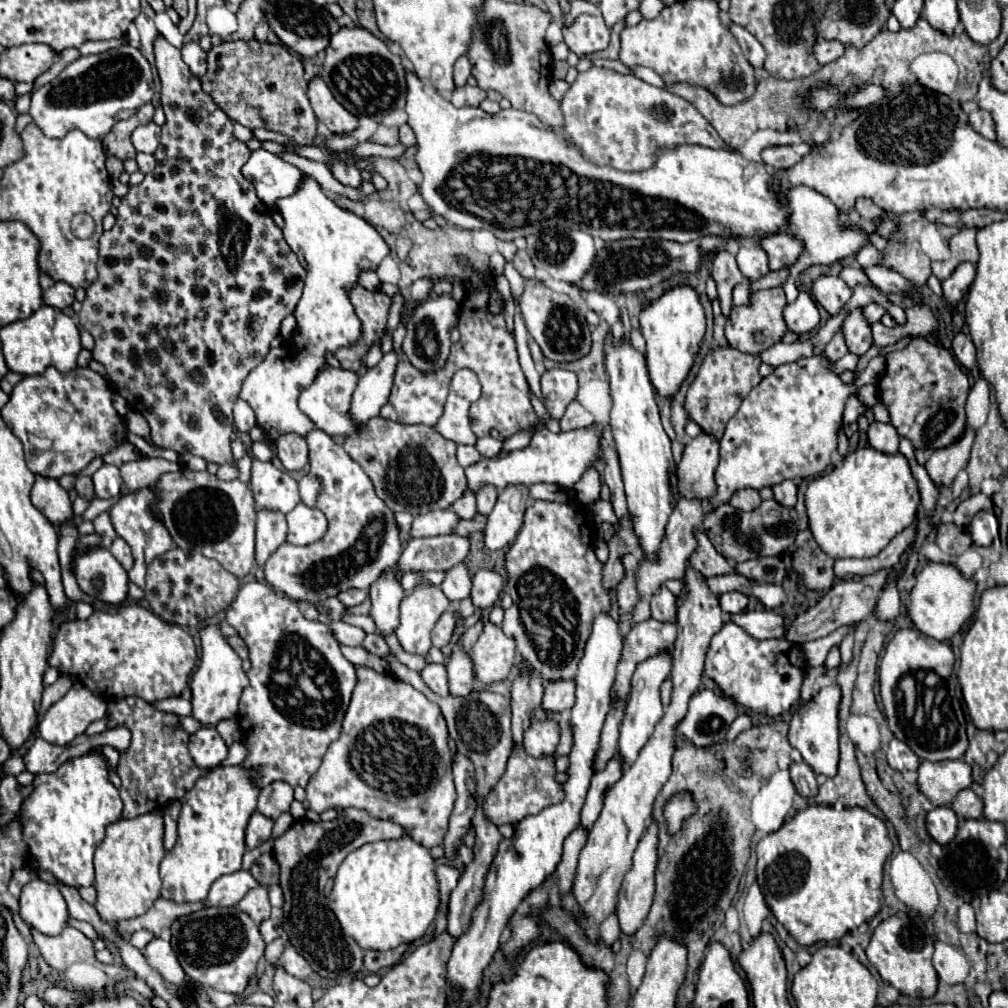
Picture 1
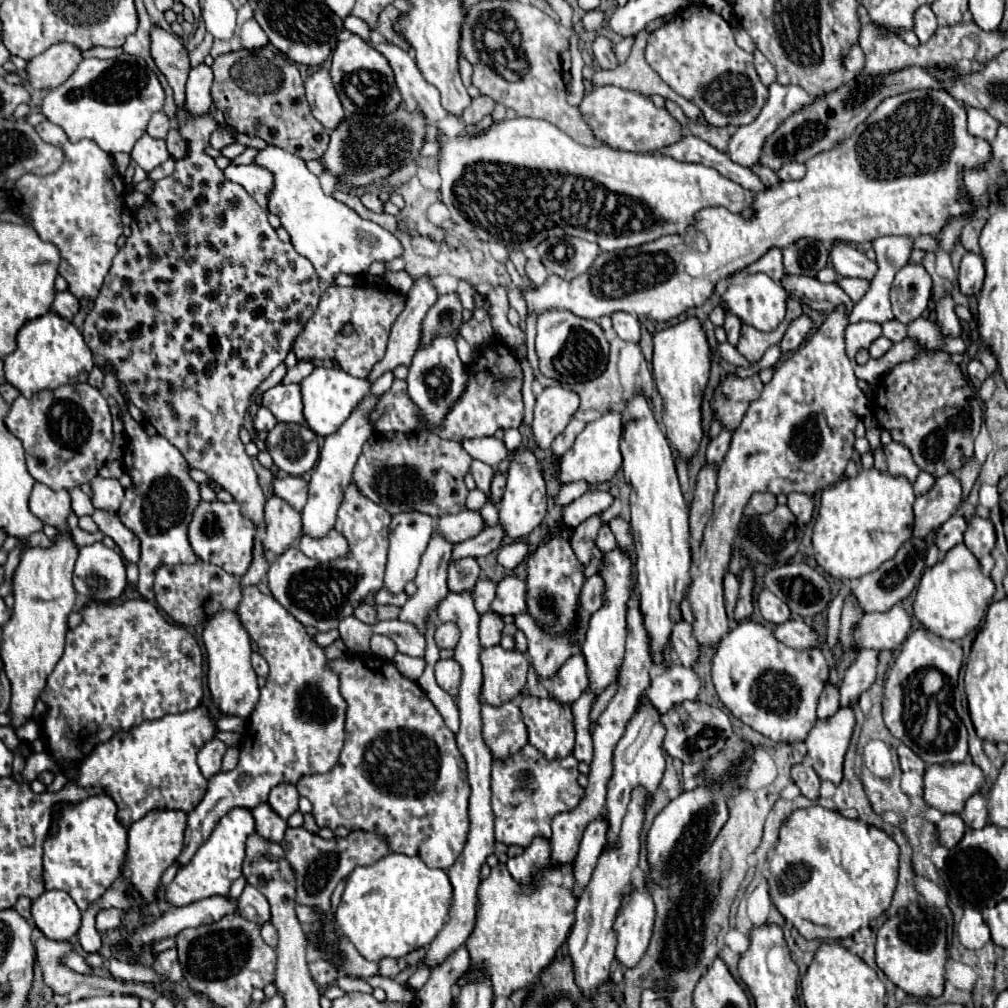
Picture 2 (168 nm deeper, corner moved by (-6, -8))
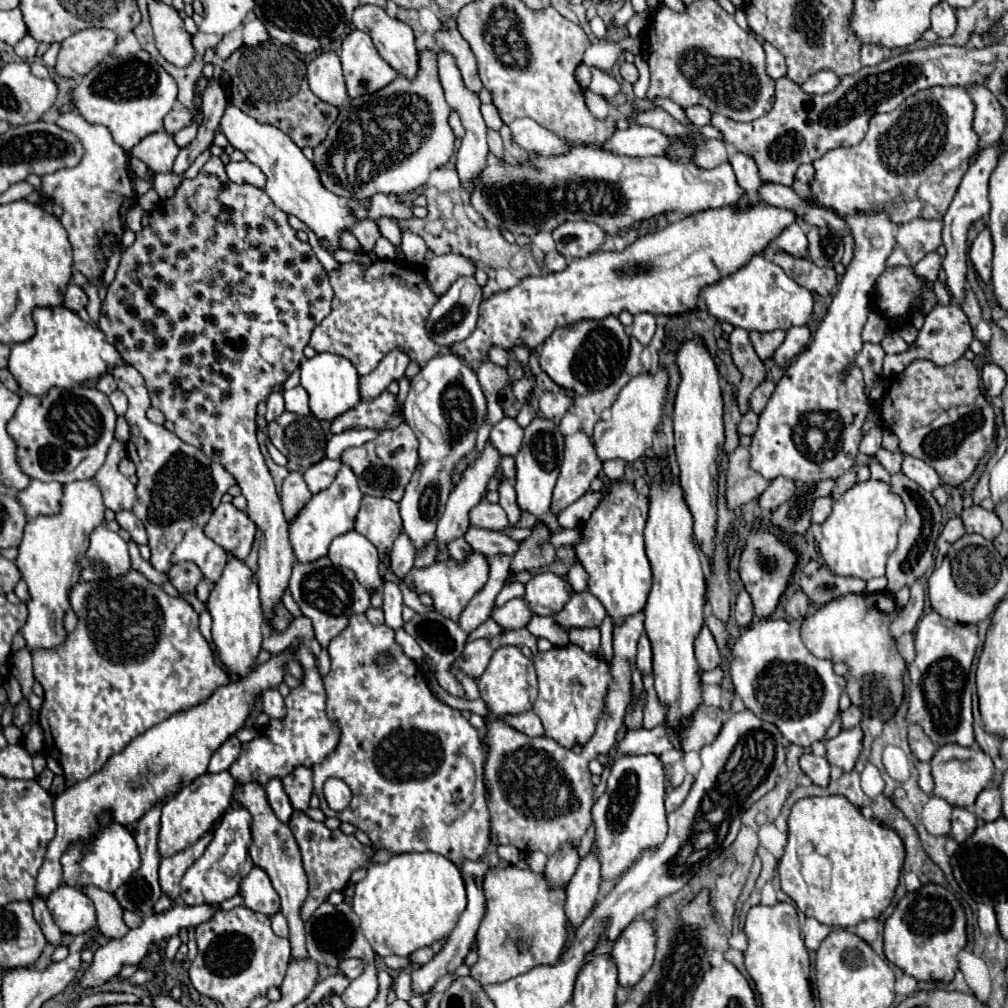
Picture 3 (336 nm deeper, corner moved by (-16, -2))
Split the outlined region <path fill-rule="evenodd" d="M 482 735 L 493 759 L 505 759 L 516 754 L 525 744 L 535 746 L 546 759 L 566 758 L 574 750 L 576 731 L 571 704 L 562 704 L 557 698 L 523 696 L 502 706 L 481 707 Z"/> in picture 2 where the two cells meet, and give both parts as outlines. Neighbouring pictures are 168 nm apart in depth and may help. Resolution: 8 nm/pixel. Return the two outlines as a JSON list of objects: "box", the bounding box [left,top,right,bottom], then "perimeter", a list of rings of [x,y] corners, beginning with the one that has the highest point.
[{"box":[518,696,576,759],"perimeter":[[[523,696],[518,698],[524,724],[528,729],[529,743],[535,746],[546,759],[566,758],[574,750],[576,731],[571,704],[562,704],[557,698]]]},{"box":[481,700,529,759],"perimeter":[[[518,700],[502,706],[481,707],[482,735],[492,752],[493,759],[505,759],[516,754],[529,743],[528,729]]]}]

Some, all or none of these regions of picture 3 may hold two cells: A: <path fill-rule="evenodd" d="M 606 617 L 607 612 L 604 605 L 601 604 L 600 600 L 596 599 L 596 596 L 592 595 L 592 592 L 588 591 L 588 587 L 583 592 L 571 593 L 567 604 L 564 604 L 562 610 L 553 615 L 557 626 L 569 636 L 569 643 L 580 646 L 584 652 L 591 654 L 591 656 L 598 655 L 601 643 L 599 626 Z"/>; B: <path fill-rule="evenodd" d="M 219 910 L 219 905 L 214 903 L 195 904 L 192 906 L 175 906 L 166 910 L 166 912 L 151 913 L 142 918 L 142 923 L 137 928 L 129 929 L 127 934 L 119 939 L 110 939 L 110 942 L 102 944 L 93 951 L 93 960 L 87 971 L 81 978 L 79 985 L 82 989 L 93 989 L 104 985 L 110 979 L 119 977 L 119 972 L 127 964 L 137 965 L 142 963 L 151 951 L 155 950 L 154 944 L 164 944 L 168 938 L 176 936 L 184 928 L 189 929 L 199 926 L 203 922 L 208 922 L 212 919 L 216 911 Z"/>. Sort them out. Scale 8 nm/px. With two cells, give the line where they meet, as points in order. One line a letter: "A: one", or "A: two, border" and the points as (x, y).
A: two, border (598, 628), (576, 627), (566, 632)
B: one

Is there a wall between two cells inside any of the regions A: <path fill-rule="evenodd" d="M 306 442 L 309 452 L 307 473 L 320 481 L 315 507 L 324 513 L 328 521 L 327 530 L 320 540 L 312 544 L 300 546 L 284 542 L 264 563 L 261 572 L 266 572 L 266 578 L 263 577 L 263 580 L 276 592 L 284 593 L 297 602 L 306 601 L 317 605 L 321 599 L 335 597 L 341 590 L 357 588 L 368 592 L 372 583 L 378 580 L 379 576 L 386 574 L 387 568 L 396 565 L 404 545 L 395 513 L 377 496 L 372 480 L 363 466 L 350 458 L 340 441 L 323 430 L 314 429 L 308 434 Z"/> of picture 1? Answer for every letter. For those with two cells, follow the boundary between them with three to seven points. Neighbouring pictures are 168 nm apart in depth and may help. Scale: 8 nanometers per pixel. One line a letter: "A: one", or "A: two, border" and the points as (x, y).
A: one

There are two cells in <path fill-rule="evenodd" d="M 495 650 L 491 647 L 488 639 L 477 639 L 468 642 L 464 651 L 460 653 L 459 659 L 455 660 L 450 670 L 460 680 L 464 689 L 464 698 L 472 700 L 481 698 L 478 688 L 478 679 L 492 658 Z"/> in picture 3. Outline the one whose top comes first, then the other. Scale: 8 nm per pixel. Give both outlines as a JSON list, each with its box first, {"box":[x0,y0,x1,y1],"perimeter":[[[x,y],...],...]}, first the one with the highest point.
[{"box":[453,639,495,679],"perimeter":[[[477,639],[468,642],[464,651],[460,653],[459,659],[455,660],[453,666],[459,668],[473,679],[479,679],[492,658],[495,650],[491,647],[488,639]]]},{"box":[450,666,481,702],"perimeter":[[[453,666],[450,667],[450,670],[452,670],[452,673],[456,676],[456,678],[458,678],[458,680],[460,680],[460,684],[462,684],[463,689],[464,689],[464,698],[466,698],[467,700],[470,700],[470,702],[472,702],[472,700],[481,698],[480,694],[479,694],[479,688],[478,688],[478,680],[477,679],[473,679],[470,678],[470,676],[466,676],[466,674],[464,674],[464,672],[462,672],[462,670],[460,670],[459,668],[456,668]]]}]

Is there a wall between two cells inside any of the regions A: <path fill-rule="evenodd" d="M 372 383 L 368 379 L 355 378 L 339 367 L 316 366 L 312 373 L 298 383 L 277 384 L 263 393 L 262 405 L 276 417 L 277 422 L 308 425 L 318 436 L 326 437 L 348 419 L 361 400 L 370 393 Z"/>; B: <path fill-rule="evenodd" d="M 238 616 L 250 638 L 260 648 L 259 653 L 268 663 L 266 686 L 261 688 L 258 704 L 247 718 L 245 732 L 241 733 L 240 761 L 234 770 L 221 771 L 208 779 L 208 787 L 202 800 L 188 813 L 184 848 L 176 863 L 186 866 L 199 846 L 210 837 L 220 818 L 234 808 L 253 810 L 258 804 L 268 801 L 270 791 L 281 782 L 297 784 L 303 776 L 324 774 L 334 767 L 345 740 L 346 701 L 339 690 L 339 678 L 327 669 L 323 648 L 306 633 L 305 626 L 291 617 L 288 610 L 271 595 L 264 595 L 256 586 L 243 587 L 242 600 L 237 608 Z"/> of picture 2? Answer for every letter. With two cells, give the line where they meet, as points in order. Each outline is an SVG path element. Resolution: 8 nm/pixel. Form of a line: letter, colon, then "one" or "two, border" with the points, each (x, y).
A: two, border (299, 384), (302, 415), (305, 423)
B: one

